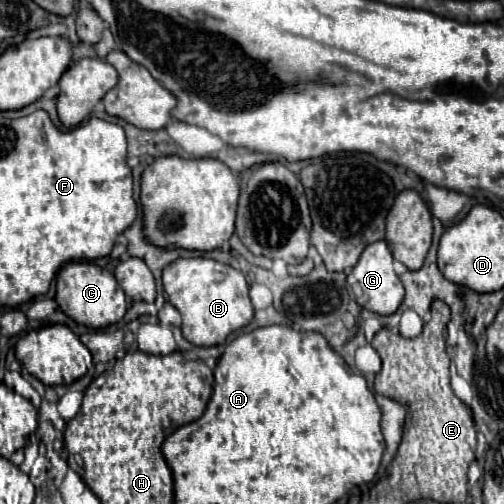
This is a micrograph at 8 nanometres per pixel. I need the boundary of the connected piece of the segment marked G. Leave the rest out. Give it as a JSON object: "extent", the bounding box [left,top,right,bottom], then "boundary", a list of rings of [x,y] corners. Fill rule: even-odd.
{"extent":[348,241,404,315],"boundary":[[[386,241],[370,243],[370,247],[366,247],[366,251],[362,251],[356,267],[348,275],[348,291],[360,307],[374,311],[378,315],[392,315],[400,307],[400,303],[404,299],[404,287],[402,287],[398,275],[394,273],[394,259],[392,259],[392,253],[390,253]]]}

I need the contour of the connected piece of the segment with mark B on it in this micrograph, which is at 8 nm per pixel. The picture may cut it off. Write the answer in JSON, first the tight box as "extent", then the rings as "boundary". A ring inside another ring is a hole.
{"extent":[162,257,254,345],"boundary":[[[178,257],[164,267],[162,281],[170,303],[174,303],[182,315],[182,333],[192,345],[222,345],[232,331],[252,321],[254,307],[248,297],[246,277],[226,263],[218,263],[208,257]]]}

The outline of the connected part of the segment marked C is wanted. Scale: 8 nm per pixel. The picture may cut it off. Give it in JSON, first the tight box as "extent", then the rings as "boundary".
{"extent":[56,263,126,327],"boundary":[[[68,263],[60,269],[56,279],[56,301],[60,309],[72,317],[76,323],[86,327],[108,327],[118,323],[126,313],[126,297],[122,287],[118,287],[114,275],[94,263]]]}

